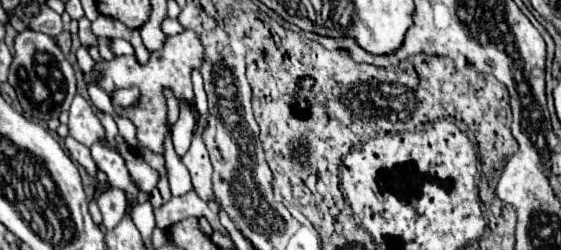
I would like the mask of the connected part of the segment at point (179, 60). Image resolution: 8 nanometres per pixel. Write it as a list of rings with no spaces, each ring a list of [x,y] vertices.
[[[183,30],[181,34],[169,36],[163,44],[161,50],[149,52],[149,62],[141,64],[135,54],[131,56],[117,56],[113,60],[97,60],[95,62],[95,72],[99,74],[99,88],[105,90],[109,96],[115,94],[119,88],[131,88],[137,86],[141,90],[139,102],[133,106],[113,106],[115,112],[123,118],[129,118],[135,128],[137,128],[137,146],[147,148],[155,154],[163,154],[163,142],[165,134],[171,130],[167,124],[167,98],[165,98],[165,88],[169,88],[175,96],[177,102],[185,102],[193,110],[195,94],[193,94],[193,84],[191,84],[191,74],[195,68],[201,68],[205,60],[205,50],[199,40],[199,36],[193,30]]]

